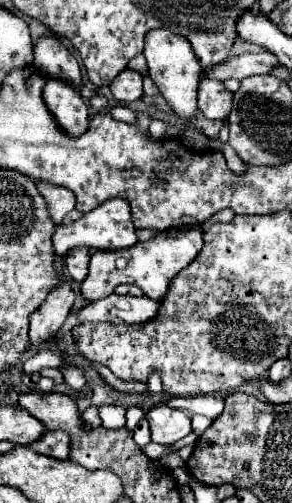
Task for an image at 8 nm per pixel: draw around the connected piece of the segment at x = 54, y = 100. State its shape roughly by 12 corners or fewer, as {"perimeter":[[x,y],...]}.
{"perimeter":[[47,81],[43,99],[69,137],[87,131],[87,107],[71,85]]}

